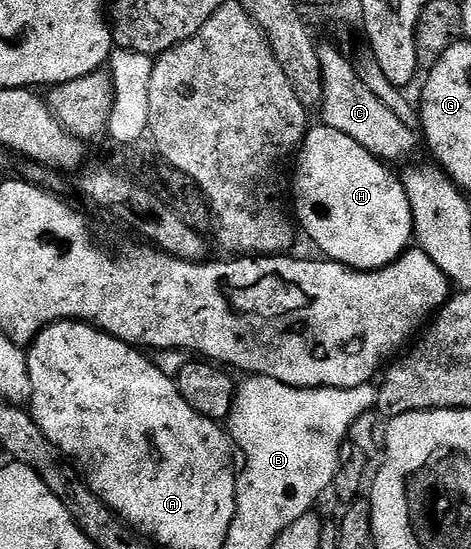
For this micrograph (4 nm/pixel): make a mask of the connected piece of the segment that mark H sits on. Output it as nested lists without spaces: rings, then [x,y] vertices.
[[[317,123],[317,126],[310,128],[308,132],[306,132],[305,139],[301,143],[301,148],[299,152],[296,154],[295,157],[295,165],[297,161],[297,174],[294,175],[293,181],[291,177],[291,209],[292,212],[295,214],[295,221],[298,226],[301,225],[303,228],[305,228],[305,233],[307,236],[310,237],[311,240],[314,241],[315,244],[318,245],[319,248],[322,249],[324,256],[328,258],[328,260],[331,261],[337,261],[341,265],[347,265],[349,266],[350,269],[360,269],[362,271],[376,271],[378,269],[384,269],[386,265],[389,265],[391,262],[396,261],[398,257],[401,256],[402,253],[405,252],[406,249],[410,248],[411,242],[414,240],[413,236],[413,216],[411,215],[411,203],[407,203],[407,191],[403,187],[403,183],[401,182],[400,176],[395,172],[394,174],[392,173],[390,166],[386,164],[386,162],[380,161],[378,157],[375,155],[371,155],[364,149],[363,147],[359,147],[359,143],[355,143],[355,139],[350,139],[348,135],[343,135],[343,131],[335,131],[331,127],[327,127],[324,123]]]

